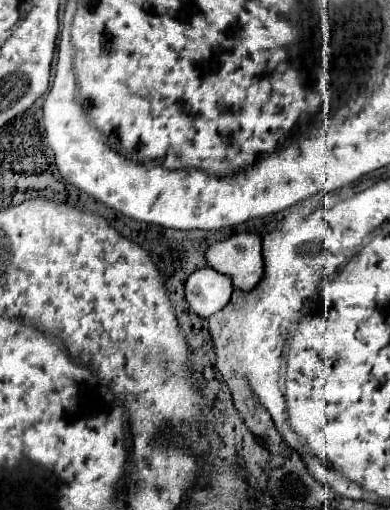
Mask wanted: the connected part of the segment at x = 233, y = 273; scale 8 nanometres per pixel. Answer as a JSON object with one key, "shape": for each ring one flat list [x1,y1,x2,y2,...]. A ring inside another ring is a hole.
{"shape":[[235,234,223,242,217,242,207,250,207,262,211,268,231,276,235,288,253,290,265,274,261,236]]}

